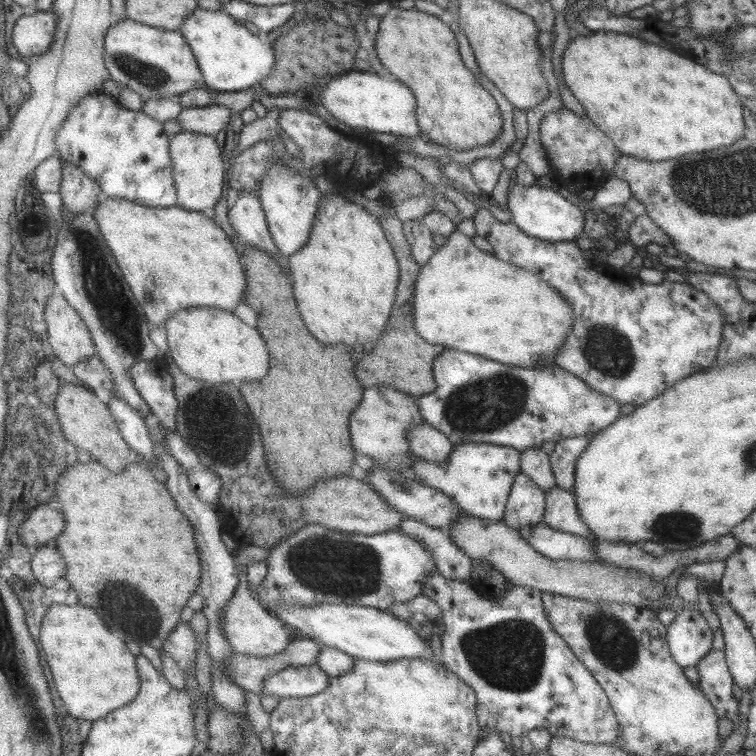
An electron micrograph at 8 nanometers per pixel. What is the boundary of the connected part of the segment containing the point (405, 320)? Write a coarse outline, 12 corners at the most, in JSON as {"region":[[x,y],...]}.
{"region":[[397,216],[380,218],[400,264],[394,315],[361,354],[364,387],[420,397],[434,390],[445,347],[415,327],[421,266]]}

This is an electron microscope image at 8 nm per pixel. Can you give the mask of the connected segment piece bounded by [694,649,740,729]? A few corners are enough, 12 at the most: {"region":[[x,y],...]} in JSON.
{"region":[[724,651],[697,664],[697,687],[717,718],[739,724]]}

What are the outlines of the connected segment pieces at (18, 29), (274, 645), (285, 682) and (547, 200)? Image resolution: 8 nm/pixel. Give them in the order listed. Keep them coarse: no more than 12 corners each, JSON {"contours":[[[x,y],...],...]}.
{"contours":[[[35,11],[14,26],[22,58],[46,53],[58,31],[54,11]],[[248,572],[224,612],[237,653],[270,657],[298,637],[251,589]],[[321,666],[281,670],[265,695],[285,699],[325,692],[331,677]],[[509,183],[510,221],[533,238],[571,242],[583,212],[569,196]]]}

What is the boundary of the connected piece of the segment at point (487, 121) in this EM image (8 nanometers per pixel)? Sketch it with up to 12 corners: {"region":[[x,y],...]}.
{"region":[[392,7],[374,46],[414,92],[426,139],[466,151],[499,134],[497,104],[445,20]]}

